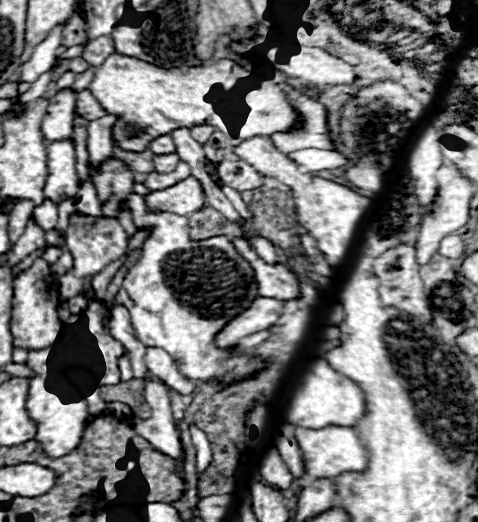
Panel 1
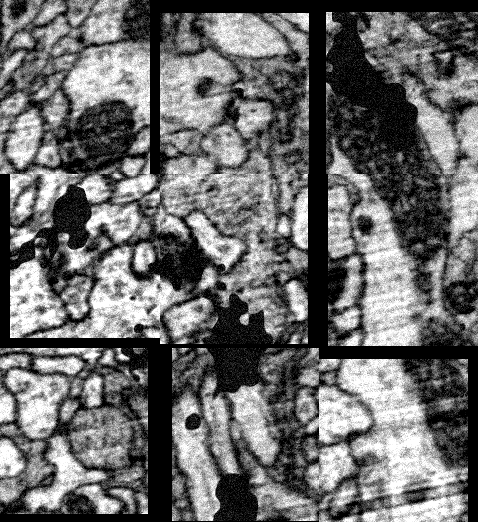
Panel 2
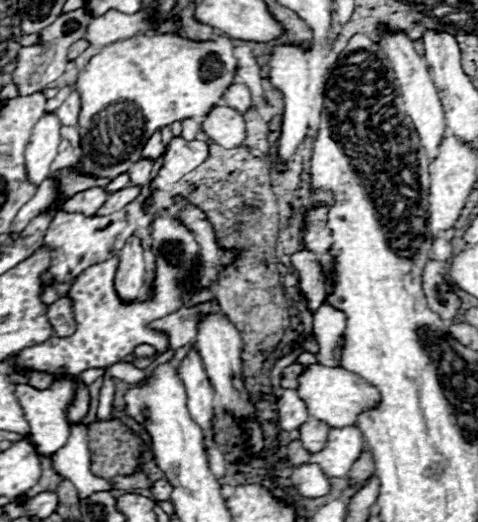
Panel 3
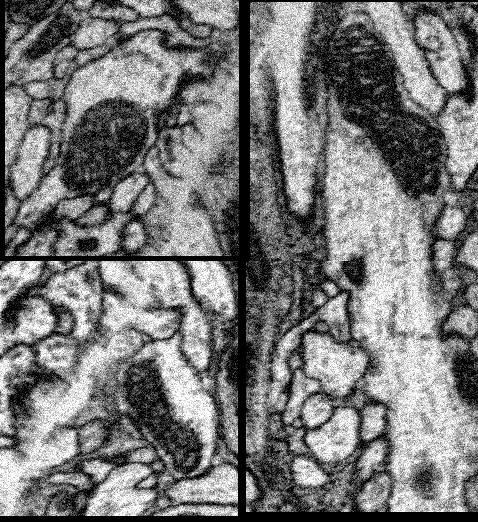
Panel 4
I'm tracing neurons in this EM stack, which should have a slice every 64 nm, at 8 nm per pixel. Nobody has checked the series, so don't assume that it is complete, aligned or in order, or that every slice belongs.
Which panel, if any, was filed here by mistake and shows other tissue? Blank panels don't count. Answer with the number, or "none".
none

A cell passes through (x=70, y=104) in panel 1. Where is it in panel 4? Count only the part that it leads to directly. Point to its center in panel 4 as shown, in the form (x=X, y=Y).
(x=27, y=173)

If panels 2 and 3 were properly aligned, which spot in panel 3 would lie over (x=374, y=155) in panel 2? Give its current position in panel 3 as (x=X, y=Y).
(x=363, y=145)

